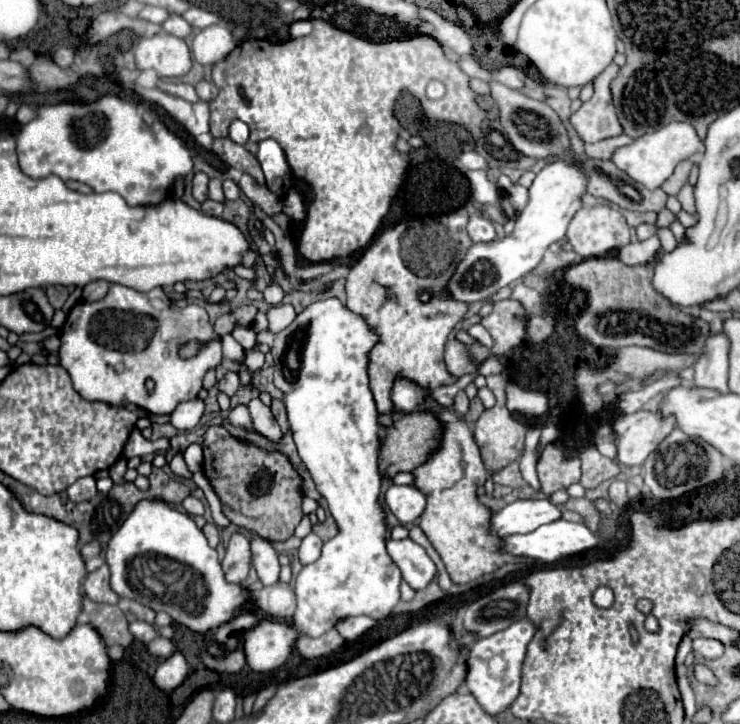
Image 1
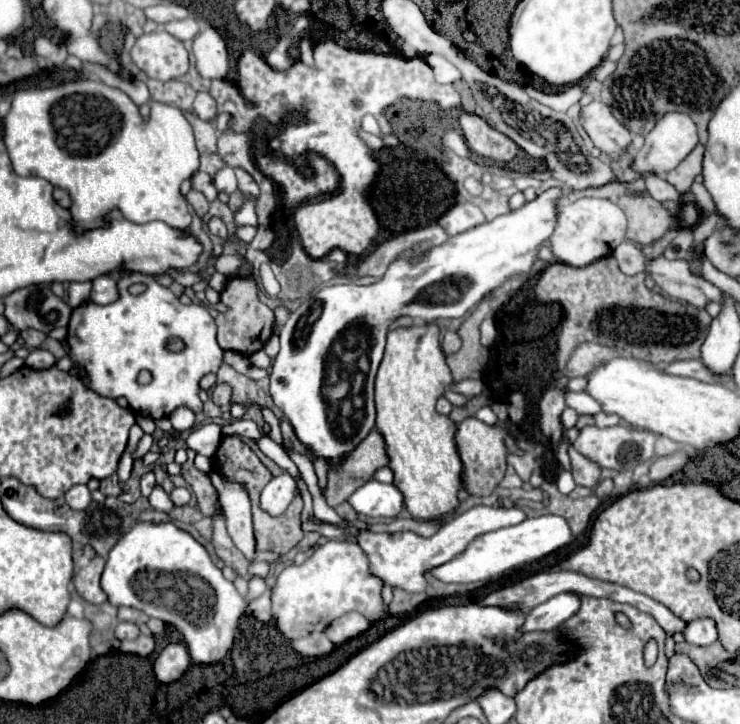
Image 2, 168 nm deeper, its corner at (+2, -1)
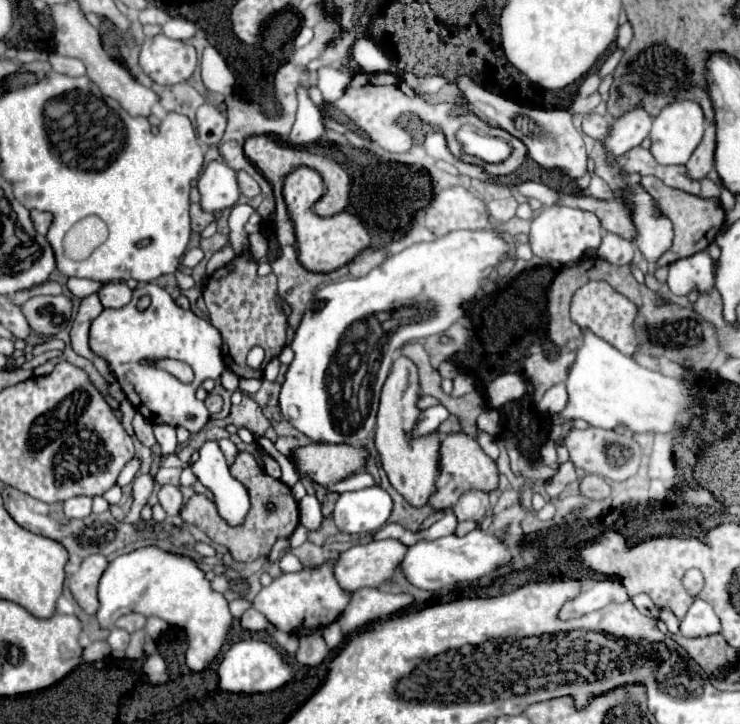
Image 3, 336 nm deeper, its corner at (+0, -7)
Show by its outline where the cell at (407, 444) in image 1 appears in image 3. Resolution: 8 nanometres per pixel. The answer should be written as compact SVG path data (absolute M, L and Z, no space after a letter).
M312 443L298 447L292 457L296 459L296 473L300 477L320 485L330 485L364 469L368 453L352 445Z

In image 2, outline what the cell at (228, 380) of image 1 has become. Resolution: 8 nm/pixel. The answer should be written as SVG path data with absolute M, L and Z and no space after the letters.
M218 383L212 389L212 399L216 405L230 405L232 399L232 387L228 383Z

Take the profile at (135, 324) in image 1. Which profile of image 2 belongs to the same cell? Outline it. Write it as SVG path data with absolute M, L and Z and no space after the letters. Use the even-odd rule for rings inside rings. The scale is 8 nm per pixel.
M140 273L122 277L118 281L118 295L120 297L108 305L86 301L72 309L66 337L68 357L74 363L70 373L102 397L126 397L130 409L142 417L162 419L176 407L188 407L200 413L198 383L206 373L218 371L224 353L216 345L216 325L208 309L196 303L182 305L168 287ZM134 283L144 283L146 291L142 295L130 295L128 287ZM170 337L182 339L186 349L180 353L166 351L164 343ZM80 369L84 369L86 375L80 375ZM142 369L152 373L150 385L138 385L136 377Z

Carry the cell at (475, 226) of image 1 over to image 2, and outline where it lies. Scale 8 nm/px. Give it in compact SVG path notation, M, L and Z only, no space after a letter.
M456 203L438 219L438 223L448 231L448 235L464 233L476 225L482 225L484 221L484 213L472 203Z

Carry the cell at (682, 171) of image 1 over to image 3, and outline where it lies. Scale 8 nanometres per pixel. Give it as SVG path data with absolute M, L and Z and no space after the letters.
M712 123L704 133L702 143L696 147L690 161L686 163L688 175L692 179L704 179L706 173L714 169L714 149L716 149L716 127Z

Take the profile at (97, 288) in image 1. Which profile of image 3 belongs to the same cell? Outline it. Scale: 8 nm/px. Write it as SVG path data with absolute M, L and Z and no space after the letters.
M106 283L100 291L98 297L104 307L124 307L132 299L132 289L126 283Z

